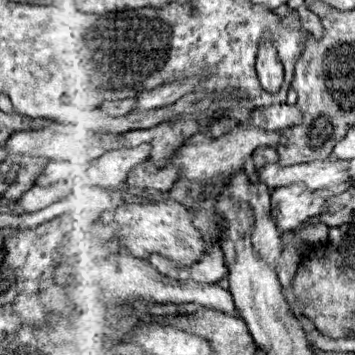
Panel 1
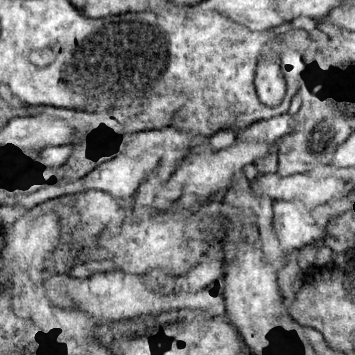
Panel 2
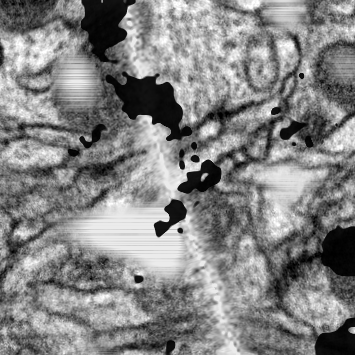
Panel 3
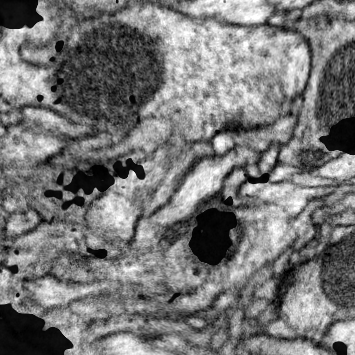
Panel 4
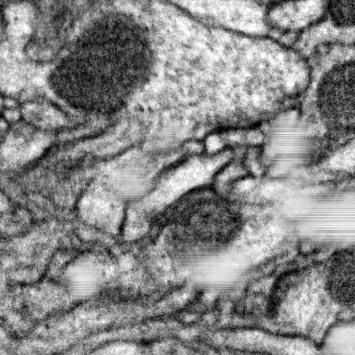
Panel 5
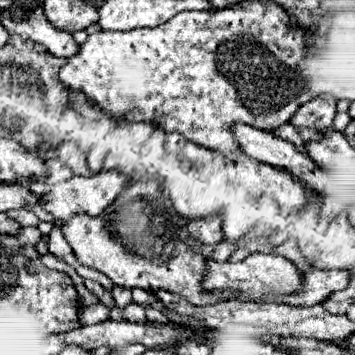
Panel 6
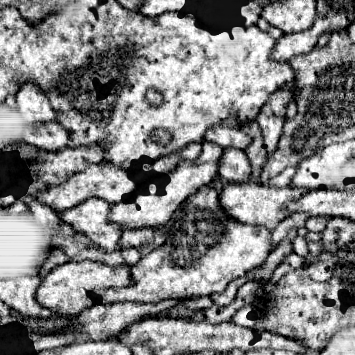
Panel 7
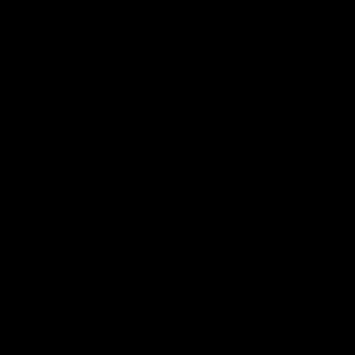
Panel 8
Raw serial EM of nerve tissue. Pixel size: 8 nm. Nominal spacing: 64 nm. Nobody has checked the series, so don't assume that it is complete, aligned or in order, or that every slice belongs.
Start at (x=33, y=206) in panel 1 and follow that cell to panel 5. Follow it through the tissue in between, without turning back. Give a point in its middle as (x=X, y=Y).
(x=0, y=207)

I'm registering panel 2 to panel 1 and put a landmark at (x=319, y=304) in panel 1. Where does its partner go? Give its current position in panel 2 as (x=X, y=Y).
(x=328, y=318)

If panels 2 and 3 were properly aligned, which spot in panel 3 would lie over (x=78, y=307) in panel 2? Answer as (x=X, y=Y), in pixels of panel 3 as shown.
(x=78, y=314)

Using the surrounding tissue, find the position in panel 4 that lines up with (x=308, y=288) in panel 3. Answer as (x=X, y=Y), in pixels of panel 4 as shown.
(x=303, y=291)

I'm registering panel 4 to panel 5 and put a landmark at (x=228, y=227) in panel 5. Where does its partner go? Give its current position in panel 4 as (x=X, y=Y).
(x=235, y=234)

